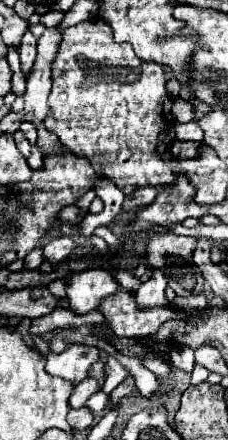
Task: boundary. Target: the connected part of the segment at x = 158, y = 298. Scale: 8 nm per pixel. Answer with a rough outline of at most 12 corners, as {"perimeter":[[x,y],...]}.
{"perimeter":[[161,270],[135,292],[141,308],[167,306],[167,280]]}

